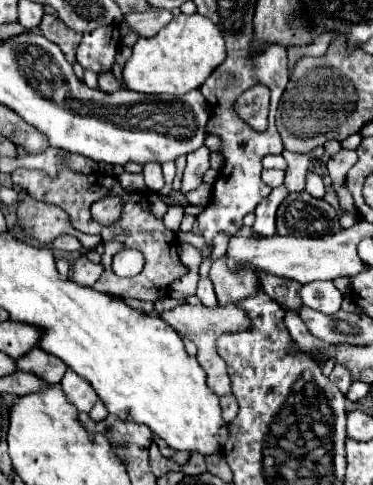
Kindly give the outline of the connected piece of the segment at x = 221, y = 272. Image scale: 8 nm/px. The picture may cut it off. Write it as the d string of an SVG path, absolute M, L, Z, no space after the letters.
M225 256L211 264L209 278L215 286L215 294L217 294L219 304L237 304L237 300L251 296L259 290L255 270L247 268L247 266L245 268L237 266L235 270L231 270L227 266Z

